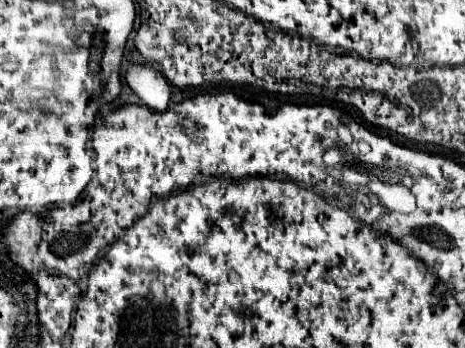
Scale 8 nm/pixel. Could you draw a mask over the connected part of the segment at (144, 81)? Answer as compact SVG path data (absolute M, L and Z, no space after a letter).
M133 64L127 68L125 74L127 84L131 90L153 110L163 112L169 108L169 98L171 98L171 88L163 74L155 70L149 64Z

